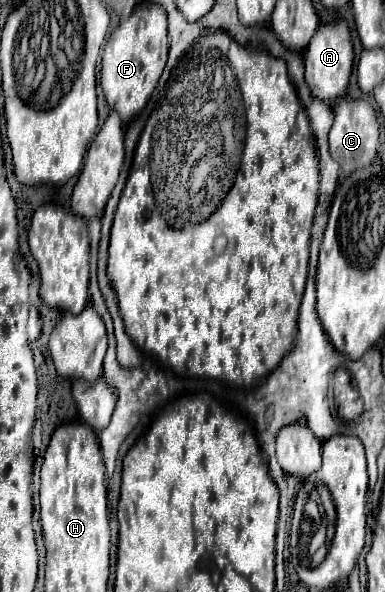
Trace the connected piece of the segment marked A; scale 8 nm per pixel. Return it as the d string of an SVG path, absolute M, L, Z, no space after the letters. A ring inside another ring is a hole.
M344 21L320 25L304 53L304 63L306 63L306 83L310 87L310 93L314 93L314 97L326 103L334 103L340 97L344 97L354 67L354 47L348 25Z

